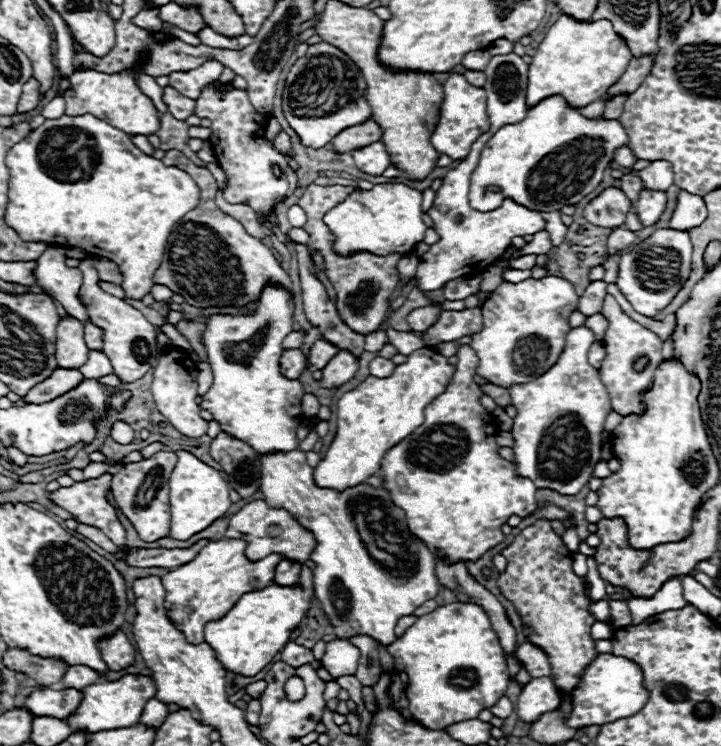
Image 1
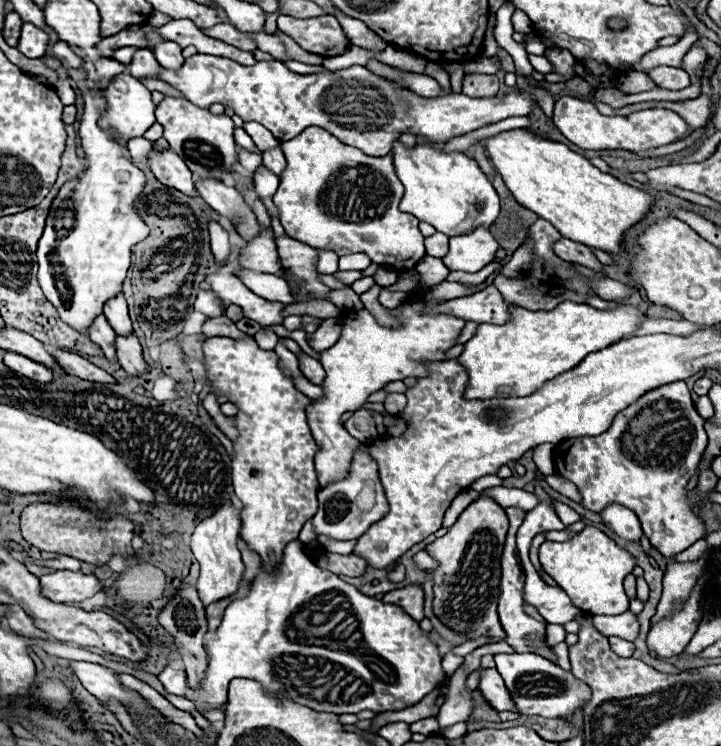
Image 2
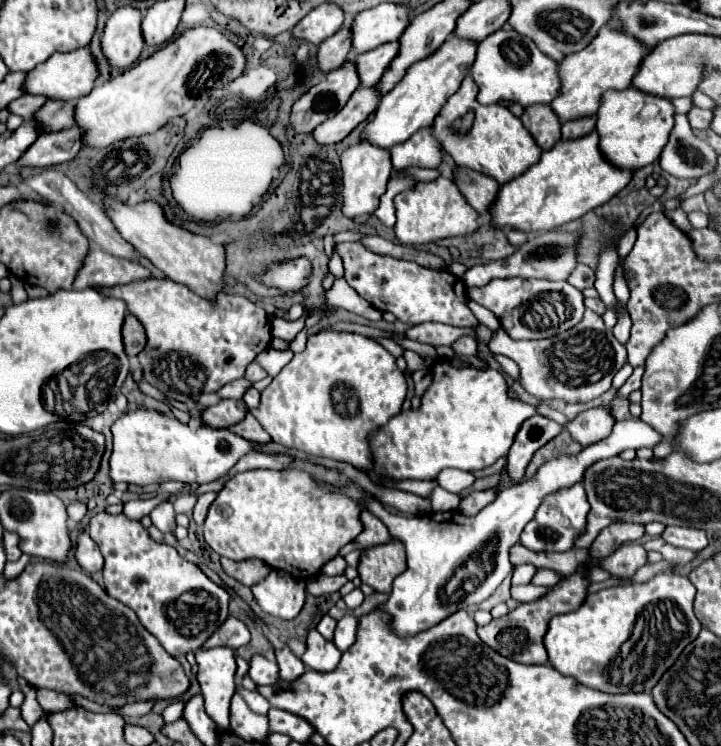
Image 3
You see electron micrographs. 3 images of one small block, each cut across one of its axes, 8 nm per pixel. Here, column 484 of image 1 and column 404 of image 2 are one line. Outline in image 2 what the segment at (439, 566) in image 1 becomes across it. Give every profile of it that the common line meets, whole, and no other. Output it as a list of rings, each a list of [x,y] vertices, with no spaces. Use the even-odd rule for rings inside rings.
[[[408,586],[408,588],[400,588],[400,590],[394,590],[394,592],[388,592],[388,594],[384,594],[384,602],[400,606],[416,622],[420,622],[424,618],[424,612],[422,612],[422,590],[418,586]]]

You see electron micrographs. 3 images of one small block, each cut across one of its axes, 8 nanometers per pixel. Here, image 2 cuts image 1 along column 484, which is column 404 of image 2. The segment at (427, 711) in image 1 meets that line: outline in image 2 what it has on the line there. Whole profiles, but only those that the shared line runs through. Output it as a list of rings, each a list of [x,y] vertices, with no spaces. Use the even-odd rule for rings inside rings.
[[[294,540],[284,548],[284,558],[278,574],[266,574],[264,570],[256,576],[250,594],[246,598],[234,600],[224,612],[220,628],[210,636],[206,644],[210,662],[206,678],[200,688],[188,690],[188,700],[196,706],[222,708],[226,704],[228,684],[234,678],[258,680],[266,690],[284,694],[294,702],[308,706],[316,712],[334,714],[358,714],[362,710],[372,712],[394,712],[404,710],[420,702],[426,694],[438,688],[442,678],[442,658],[436,644],[420,626],[404,614],[398,606],[384,604],[378,598],[362,594],[356,586],[342,582],[336,574],[322,570],[308,562],[302,552],[302,542]],[[348,616],[356,616],[356,630],[342,632],[336,630]],[[316,658],[318,664],[310,664]],[[332,664],[332,672],[324,674],[322,666]],[[320,666],[320,668],[318,668]]]

